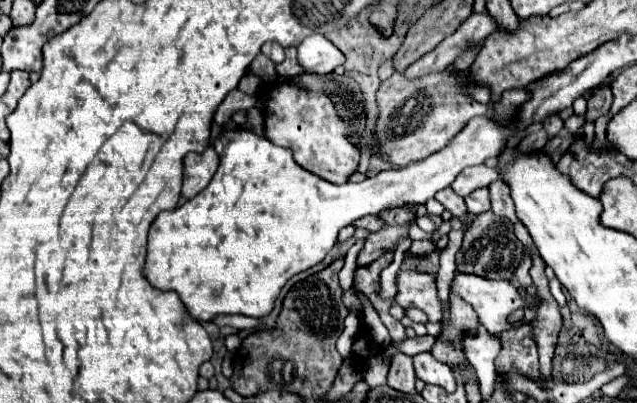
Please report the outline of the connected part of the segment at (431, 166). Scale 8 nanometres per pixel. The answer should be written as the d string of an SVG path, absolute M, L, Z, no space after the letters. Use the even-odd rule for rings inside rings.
M487 115L473 117L441 151L419 163L381 171L361 183L335 185L299 167L293 161L291 151L271 145L267 137L239 127L225 129L213 145L221 155L221 165L211 183L179 209L165 211L153 221L143 275L155 289L175 291L189 317L195 321L213 321L217 315L267 317L273 311L283 285L293 275L323 261L329 249L337 243L337 235L343 227L365 215L379 215L389 209L409 209L433 199L435 193L449 187L465 167L481 165L485 159L495 157L511 133L509 127L499 127L499 123Z

